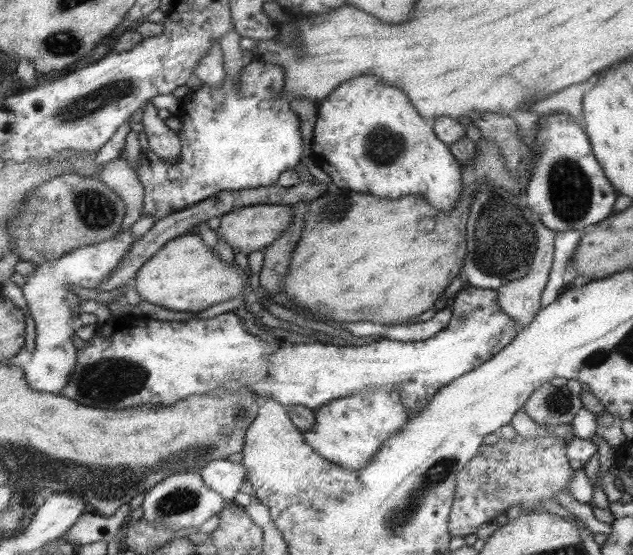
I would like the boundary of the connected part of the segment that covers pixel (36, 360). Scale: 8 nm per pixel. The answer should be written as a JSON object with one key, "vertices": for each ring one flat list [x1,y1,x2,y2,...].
{"vertices":[[124,230,112,240,78,248,54,262,50,260,35,265,34,272,26,276,27,284,22,288,28,301,30,316,36,323,36,343,33,357,23,369,32,390,60,394,68,385,70,373,76,367,78,348,74,344,74,332,80,325,81,316,76,309,82,300,72,290,68,290,68,285,97,291,99,285,112,275,120,259,124,259,124,253,128,251,128,247,132,247,134,241,136,240,130,236,130,230]]}

